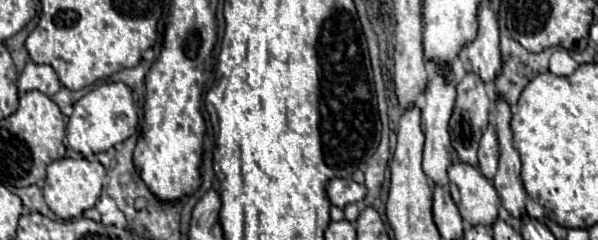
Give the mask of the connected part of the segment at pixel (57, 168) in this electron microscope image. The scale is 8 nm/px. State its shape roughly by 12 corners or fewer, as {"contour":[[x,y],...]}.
{"contour":[[55,159],[43,187],[59,219],[93,207],[103,177],[87,159]]}

